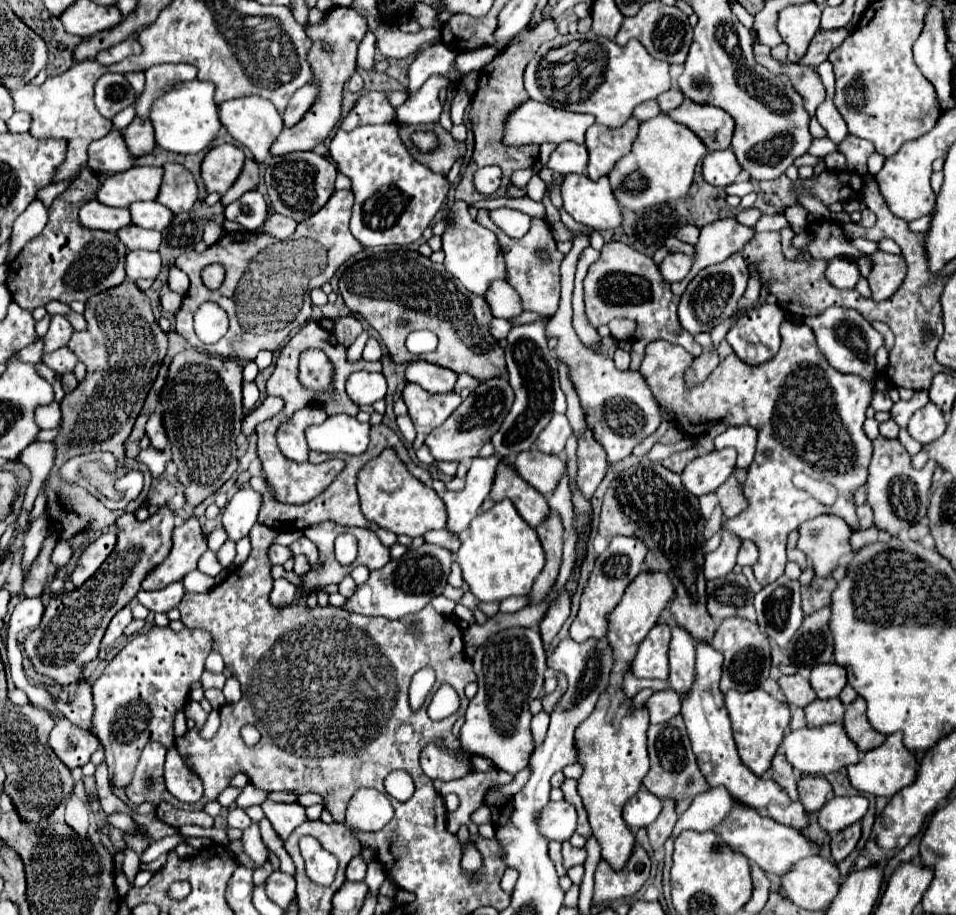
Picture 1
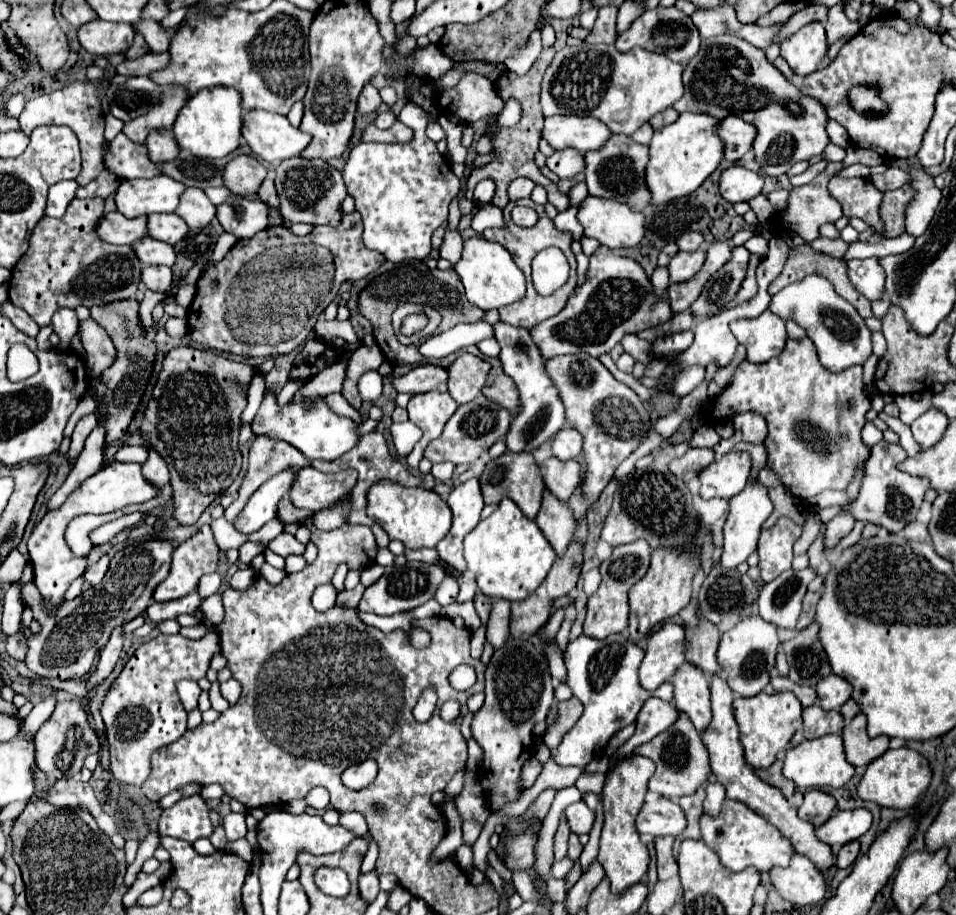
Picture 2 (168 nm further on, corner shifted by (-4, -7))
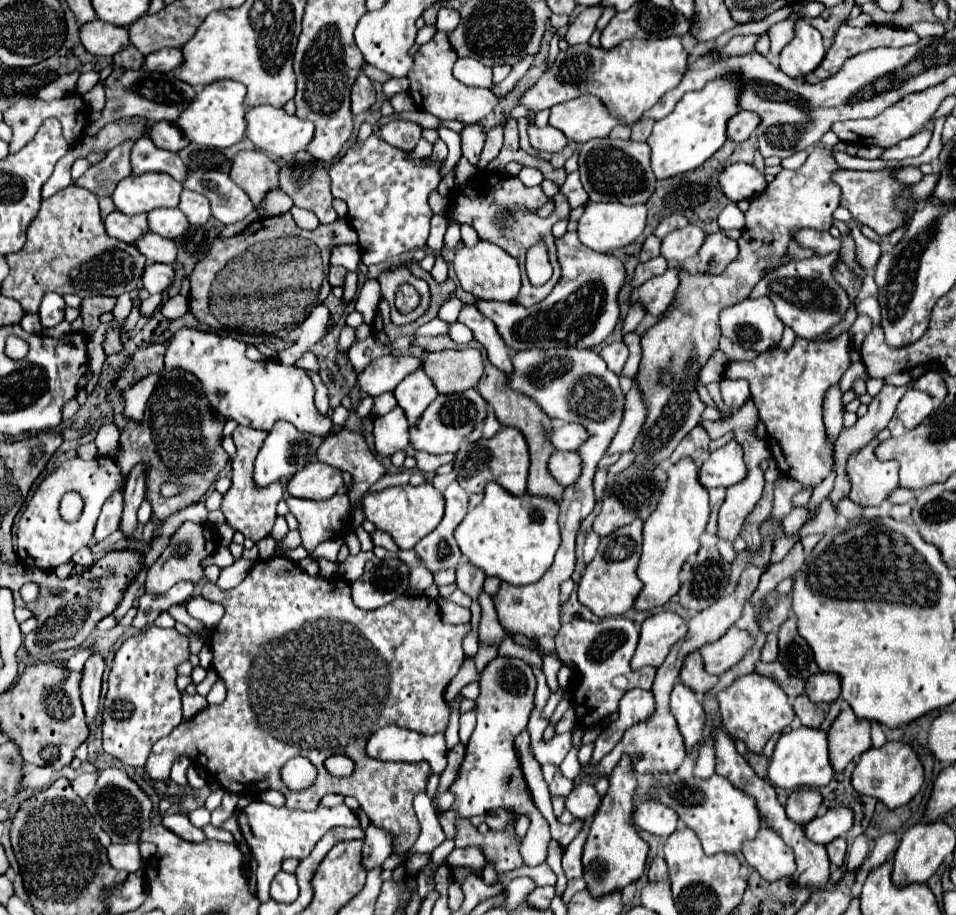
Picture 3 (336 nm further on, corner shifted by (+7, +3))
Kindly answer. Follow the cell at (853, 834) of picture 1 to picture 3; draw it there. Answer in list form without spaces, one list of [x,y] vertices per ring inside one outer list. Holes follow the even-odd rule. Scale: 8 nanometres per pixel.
[[[837,837],[835,841],[831,841],[827,845],[827,851],[829,851],[829,861],[837,867],[843,865],[843,859],[845,859],[845,839],[843,837]]]

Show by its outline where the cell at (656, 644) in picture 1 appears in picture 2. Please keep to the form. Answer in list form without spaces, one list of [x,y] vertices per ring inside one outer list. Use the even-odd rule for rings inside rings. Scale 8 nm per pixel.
[[[664,623],[648,639],[646,657],[640,665],[640,685],[646,689],[656,689],[660,683],[668,681],[676,669],[684,663],[686,651],[686,631],[678,623]]]

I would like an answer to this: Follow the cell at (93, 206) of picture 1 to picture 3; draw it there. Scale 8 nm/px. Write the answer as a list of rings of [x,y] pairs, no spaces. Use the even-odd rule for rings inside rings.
[[[113,211],[107,215],[107,219],[103,221],[105,229],[111,237],[133,243],[135,239],[139,239],[143,233],[147,233],[147,215],[137,215],[137,217],[127,217],[119,211]]]

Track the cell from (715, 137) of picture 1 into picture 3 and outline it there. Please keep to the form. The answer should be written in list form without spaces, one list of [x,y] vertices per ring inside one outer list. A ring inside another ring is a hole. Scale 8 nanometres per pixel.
[[[741,111],[733,119],[729,119],[727,139],[735,141],[735,143],[741,143],[741,141],[749,139],[749,135],[757,129],[757,125],[759,125],[759,115],[757,113]]]

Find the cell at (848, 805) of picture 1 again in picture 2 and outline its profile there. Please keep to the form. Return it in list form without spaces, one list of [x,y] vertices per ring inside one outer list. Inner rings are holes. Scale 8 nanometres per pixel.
[[[854,809],[854,811],[838,811],[832,815],[824,825],[816,829],[816,837],[822,843],[842,847],[850,841],[862,837],[872,825],[872,813],[868,809]]]

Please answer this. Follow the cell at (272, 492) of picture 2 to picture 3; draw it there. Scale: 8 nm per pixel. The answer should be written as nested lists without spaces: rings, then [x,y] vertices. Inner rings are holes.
[[[285,421],[277,423],[269,431],[269,435],[267,435],[259,455],[257,455],[257,461],[255,461],[253,483],[257,485],[257,489],[265,489],[265,485],[271,485],[273,481],[289,479],[293,473],[297,473],[305,463],[309,463],[313,459],[321,441],[323,439],[319,439],[319,437],[313,437],[313,435],[307,435],[307,433],[301,433],[301,431],[293,429],[291,423],[285,423]]]

